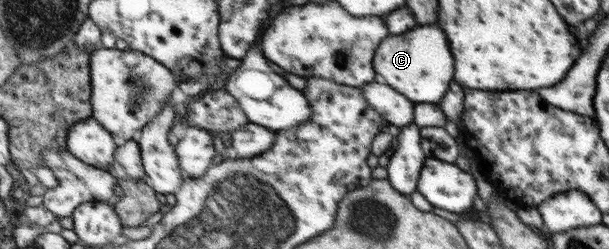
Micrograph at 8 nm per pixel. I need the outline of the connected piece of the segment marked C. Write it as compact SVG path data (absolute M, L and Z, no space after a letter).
M420 25L410 33L392 35L378 47L374 61L378 75L386 79L386 84L398 89L415 103L440 103L454 81L454 55L446 31L440 25Z

